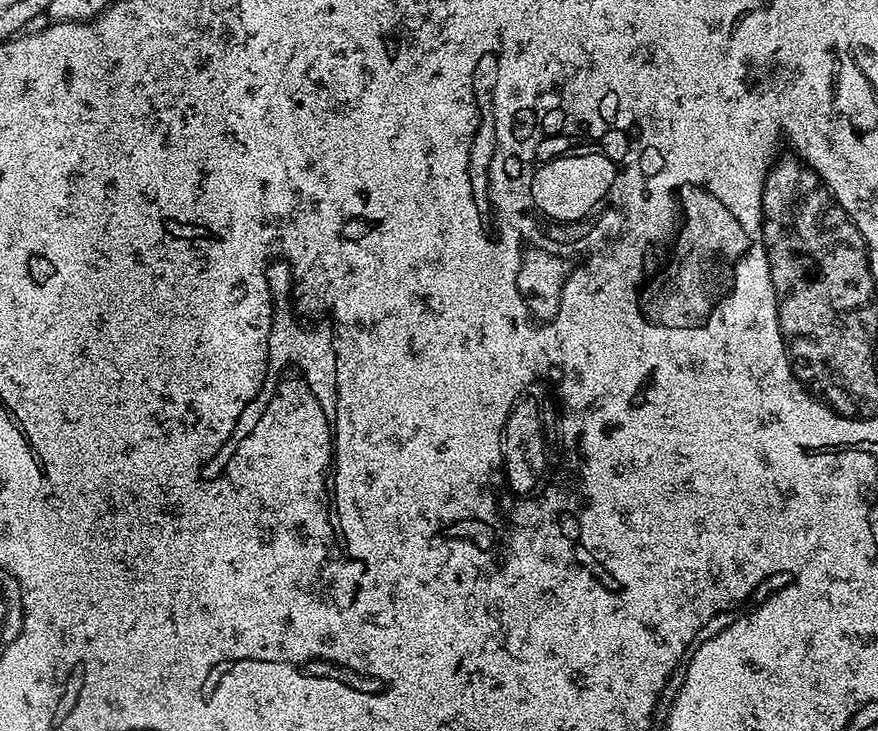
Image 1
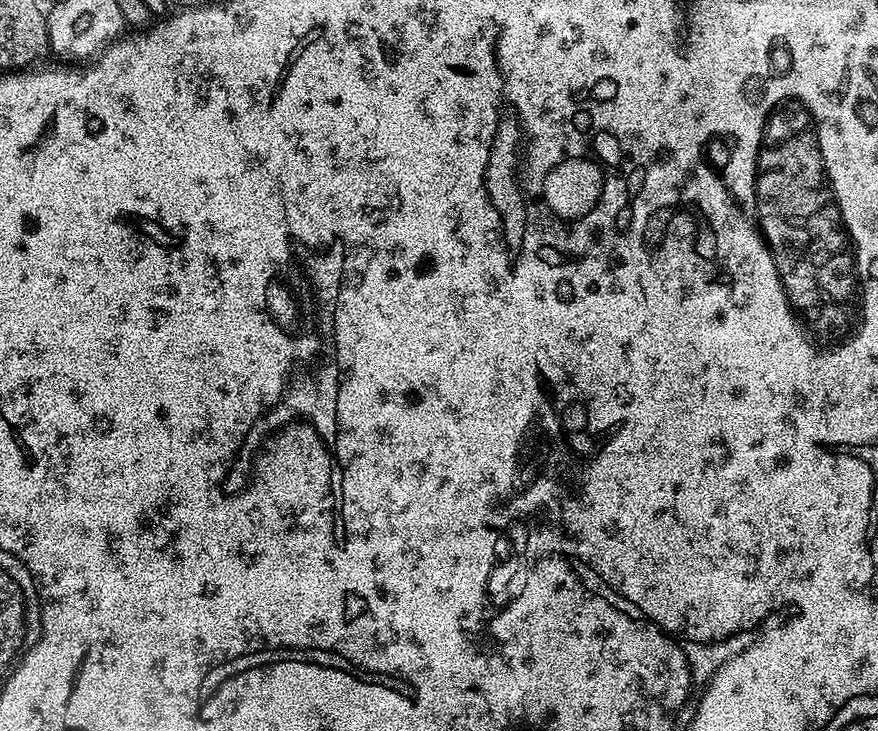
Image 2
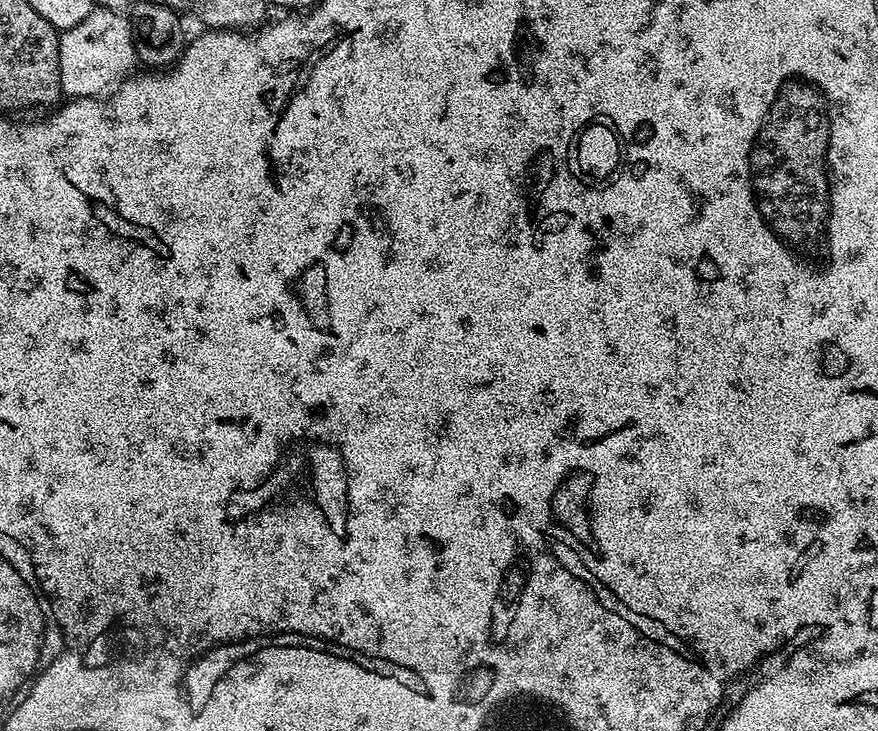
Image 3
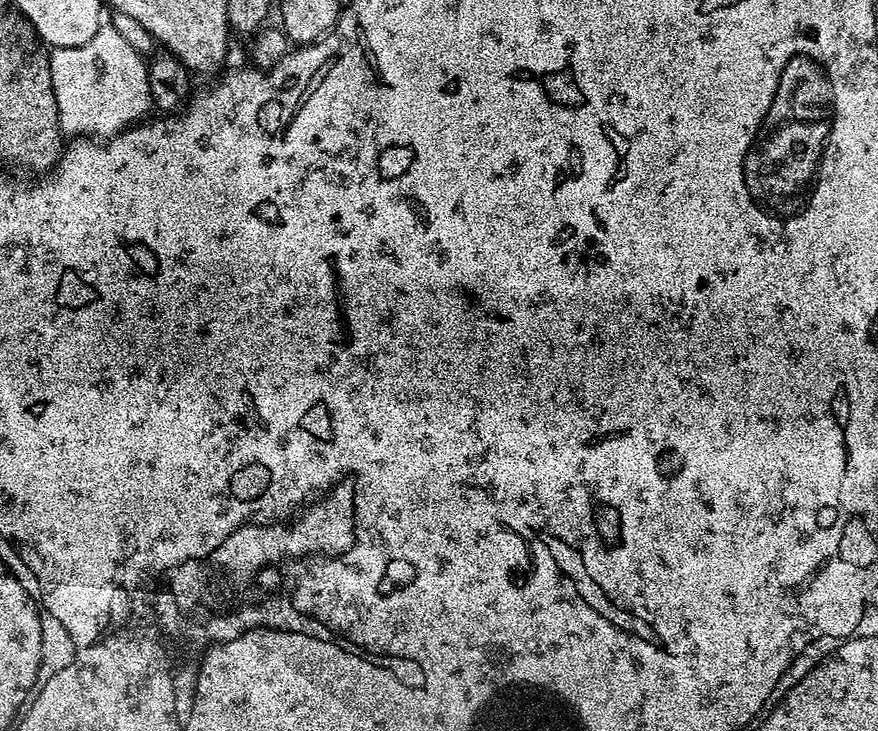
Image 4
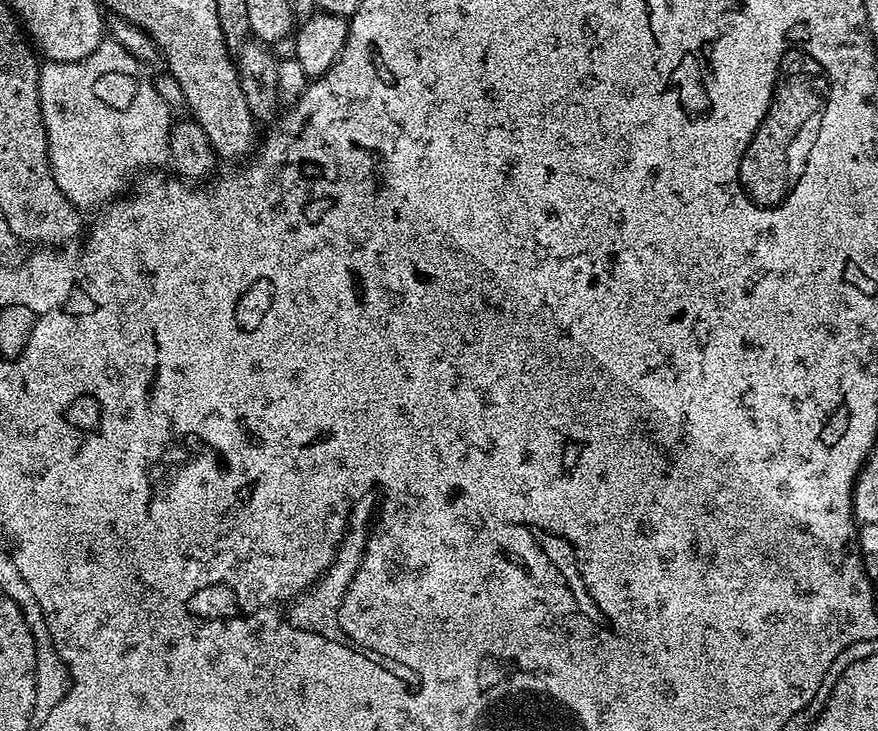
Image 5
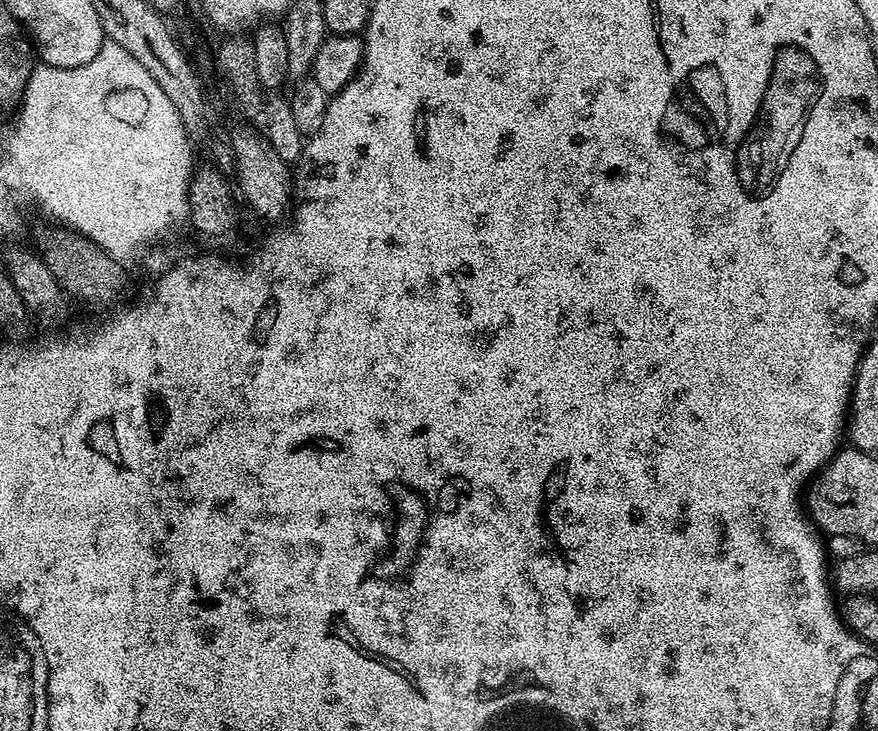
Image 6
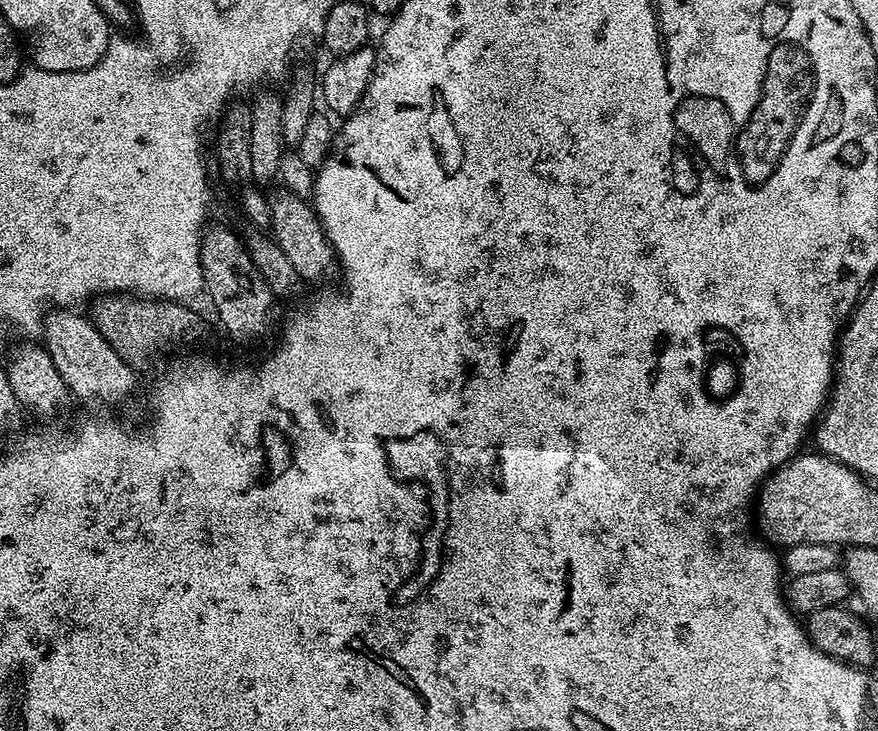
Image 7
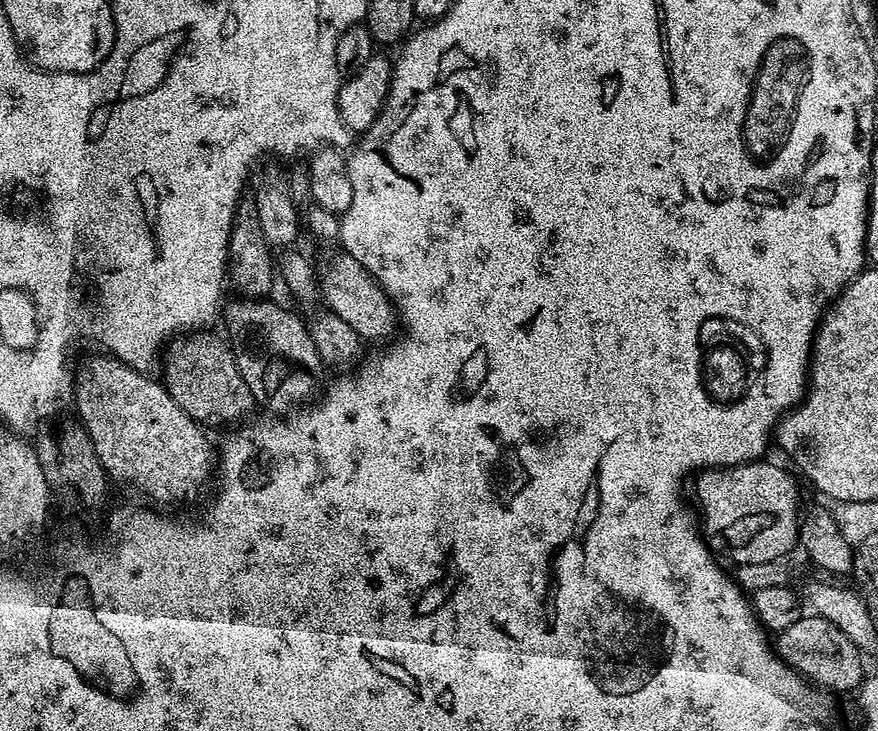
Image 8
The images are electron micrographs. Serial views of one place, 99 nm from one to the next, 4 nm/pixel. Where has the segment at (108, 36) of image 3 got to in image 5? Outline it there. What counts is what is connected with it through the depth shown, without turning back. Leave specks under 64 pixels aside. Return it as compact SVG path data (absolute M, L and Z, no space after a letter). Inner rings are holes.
M111 38L105 39L81 60L69 64L41 63L40 109L48 127L48 161L52 163L52 173L62 194L77 209L107 205L129 187L128 179L132 175L135 177L141 170L151 169L169 159L168 135L174 116L156 92L153 81L144 77L140 68L141 61Z

